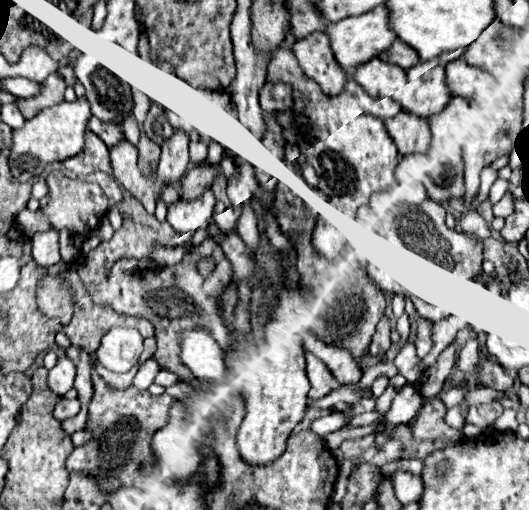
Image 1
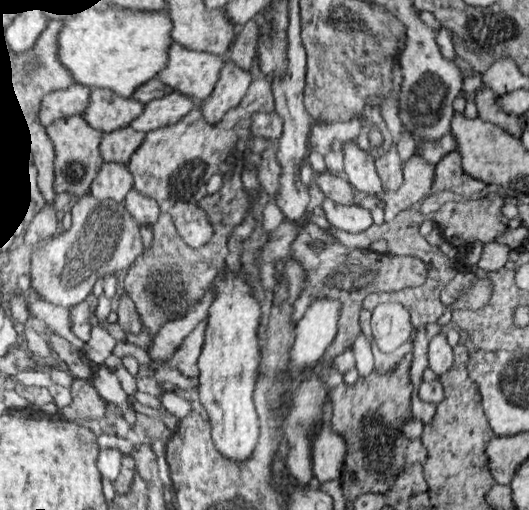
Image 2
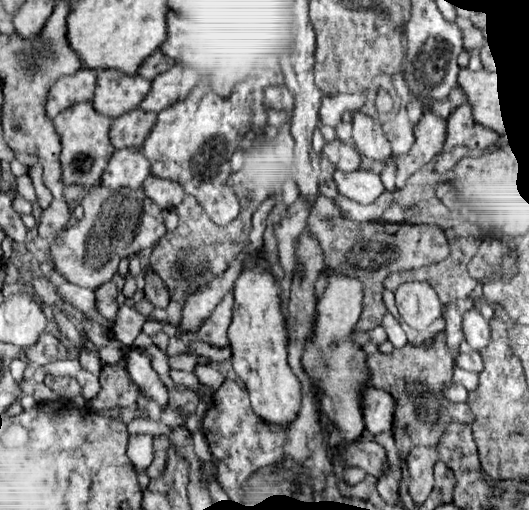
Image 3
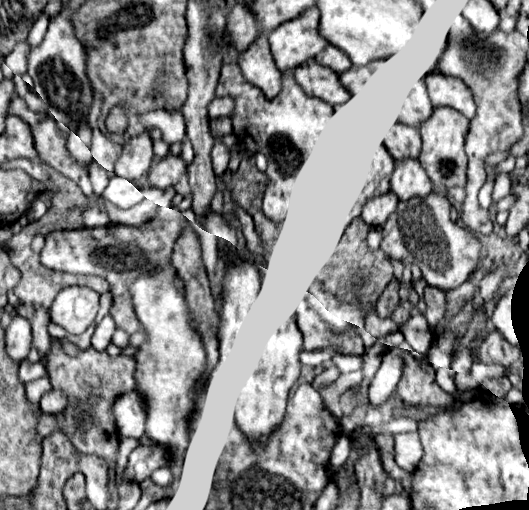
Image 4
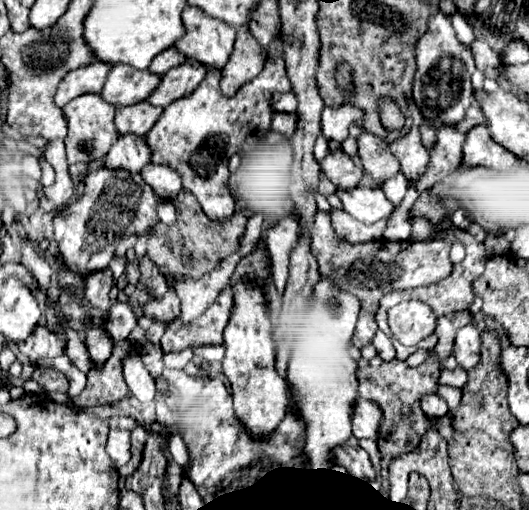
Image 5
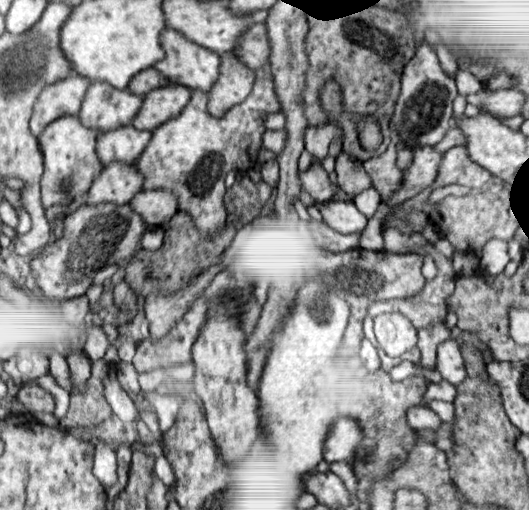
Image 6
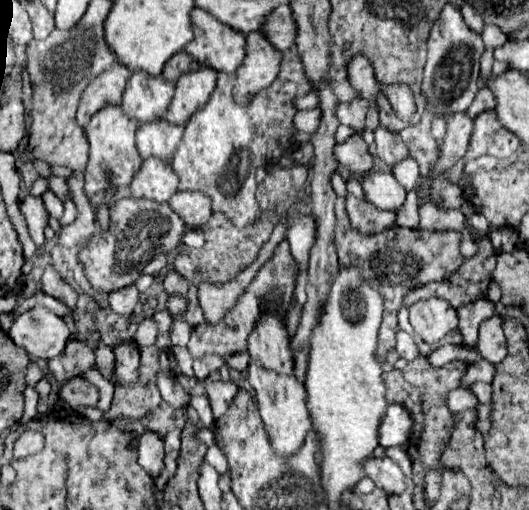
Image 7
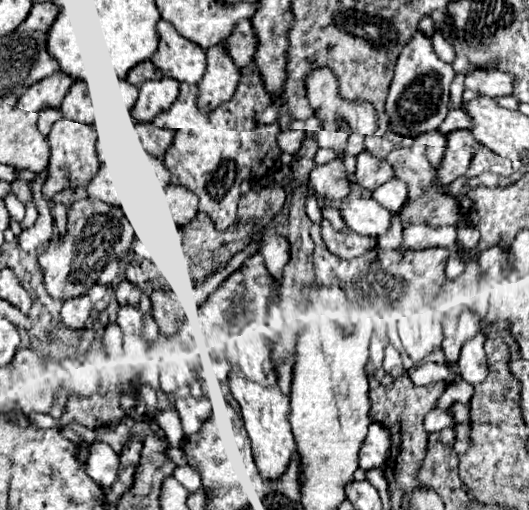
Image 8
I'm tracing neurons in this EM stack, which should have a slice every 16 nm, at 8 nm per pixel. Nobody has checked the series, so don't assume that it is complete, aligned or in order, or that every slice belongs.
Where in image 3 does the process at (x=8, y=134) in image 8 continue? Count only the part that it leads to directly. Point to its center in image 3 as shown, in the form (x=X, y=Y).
(x=28, y=67)

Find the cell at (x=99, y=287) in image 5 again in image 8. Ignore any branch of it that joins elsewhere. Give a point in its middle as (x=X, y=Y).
(x=76, y=312)

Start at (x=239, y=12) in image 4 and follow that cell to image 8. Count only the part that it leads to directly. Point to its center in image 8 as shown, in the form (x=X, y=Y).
(x=242, y=44)

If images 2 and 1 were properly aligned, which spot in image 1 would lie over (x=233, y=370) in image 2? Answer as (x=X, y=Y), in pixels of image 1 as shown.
(x=271, y=392)

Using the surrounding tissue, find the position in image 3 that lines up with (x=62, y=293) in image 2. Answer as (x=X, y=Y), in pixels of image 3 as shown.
(x=87, y=276)

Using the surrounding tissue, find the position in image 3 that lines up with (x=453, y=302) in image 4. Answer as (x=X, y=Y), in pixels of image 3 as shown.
(x=85, y=300)

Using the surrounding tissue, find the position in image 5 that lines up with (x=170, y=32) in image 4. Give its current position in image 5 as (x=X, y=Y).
(x=333, y=24)

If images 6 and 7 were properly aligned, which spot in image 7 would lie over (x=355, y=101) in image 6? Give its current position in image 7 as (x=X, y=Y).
(x=386, y=73)

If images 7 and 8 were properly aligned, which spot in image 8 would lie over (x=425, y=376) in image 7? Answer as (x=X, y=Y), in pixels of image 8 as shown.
(x=406, y=395)

